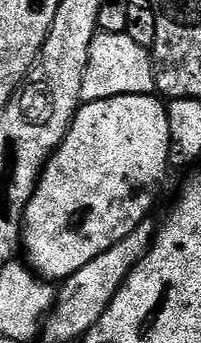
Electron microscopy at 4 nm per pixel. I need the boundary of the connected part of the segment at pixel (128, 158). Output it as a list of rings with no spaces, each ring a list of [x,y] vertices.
[[[124,94],[85,102],[74,114],[66,138],[42,168],[42,176],[22,216],[20,245],[24,253],[26,249],[25,260],[30,268],[51,283],[61,283],[80,271],[84,263],[92,263],[96,255],[104,255],[108,247],[120,243],[124,235],[151,216],[154,192],[166,177],[169,159],[168,115],[166,105],[157,96]]]

